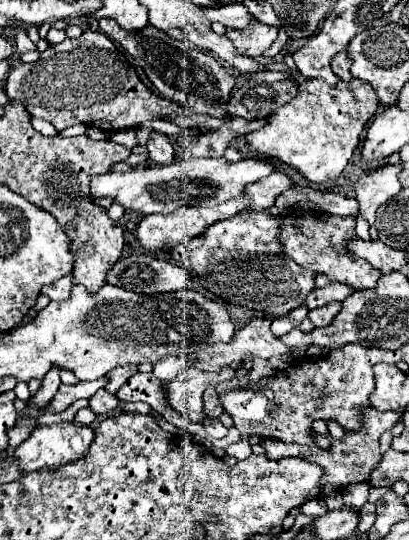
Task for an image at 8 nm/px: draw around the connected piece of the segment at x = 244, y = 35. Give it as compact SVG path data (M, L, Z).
M251 20L245 28L241 30L227 30L227 36L233 40L235 48L249 56L249 58L257 58L261 56L277 38L277 28L263 24L259 20Z

